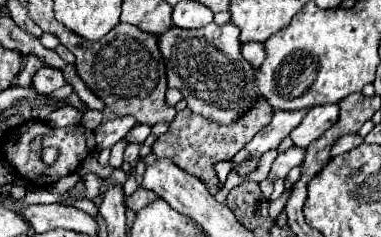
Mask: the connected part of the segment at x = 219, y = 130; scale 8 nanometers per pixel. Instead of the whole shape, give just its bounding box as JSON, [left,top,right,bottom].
[152,96,273,194]

